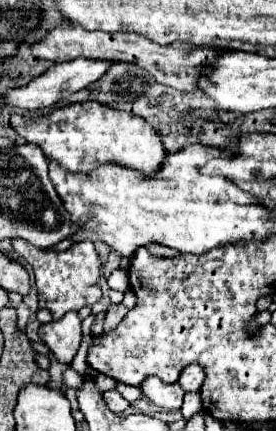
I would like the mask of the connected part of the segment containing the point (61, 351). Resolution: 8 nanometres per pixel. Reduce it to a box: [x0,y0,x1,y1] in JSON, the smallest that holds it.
[39,313,83,363]

